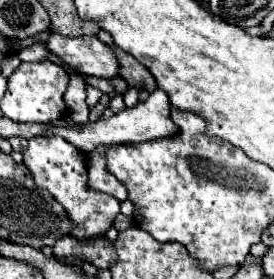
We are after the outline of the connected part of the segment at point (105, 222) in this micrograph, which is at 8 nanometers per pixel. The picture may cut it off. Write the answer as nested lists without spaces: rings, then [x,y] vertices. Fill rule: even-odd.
[[[38,136],[28,140],[28,148],[22,154],[24,154],[24,166],[30,170],[36,186],[46,188],[58,200],[58,204],[66,208],[72,224],[70,236],[86,242],[96,236],[104,236],[112,228],[114,218],[120,212],[120,202],[112,194],[104,194],[88,186],[88,170],[82,150],[74,148],[70,142],[66,142],[60,136],[50,136],[50,138]]]

